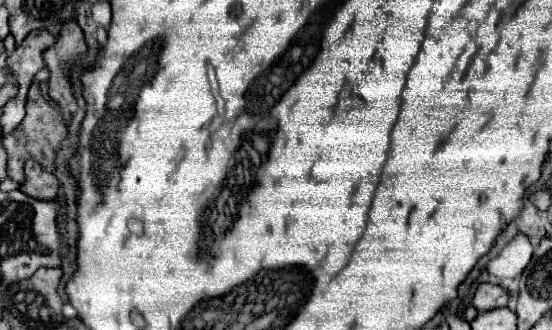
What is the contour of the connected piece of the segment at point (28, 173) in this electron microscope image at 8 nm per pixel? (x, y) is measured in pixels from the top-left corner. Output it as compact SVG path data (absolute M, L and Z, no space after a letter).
M29 160L25 164L25 180L21 182L19 190L35 200L53 200L57 190L59 190L59 182L55 180L53 174L45 172L35 160Z

